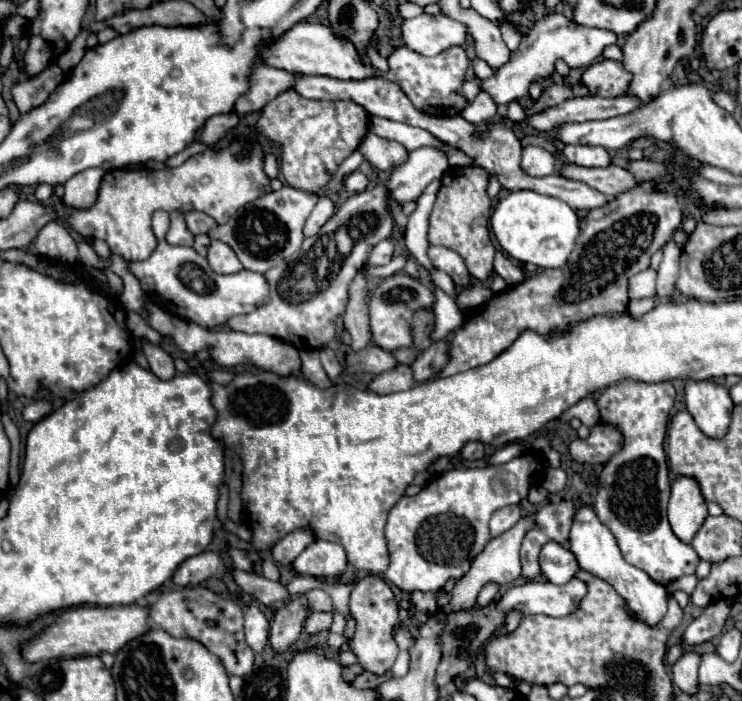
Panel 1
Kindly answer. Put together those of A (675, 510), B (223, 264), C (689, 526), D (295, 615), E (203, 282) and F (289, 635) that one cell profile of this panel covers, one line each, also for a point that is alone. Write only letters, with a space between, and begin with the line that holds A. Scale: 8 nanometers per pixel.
A C
B
D F
E

